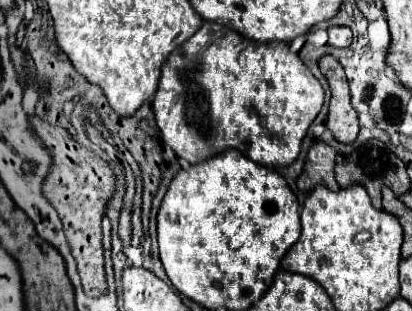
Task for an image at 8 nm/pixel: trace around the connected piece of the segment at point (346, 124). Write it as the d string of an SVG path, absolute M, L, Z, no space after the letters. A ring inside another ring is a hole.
M324 55L320 61L320 71L330 83L332 99L328 107L328 117L326 117L326 127L332 131L332 135L340 143L352 143L358 135L358 115L354 107L350 105L350 91L346 83L346 75L342 71L342 65L332 57Z

